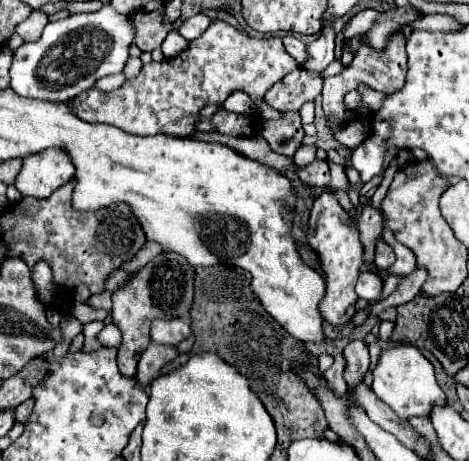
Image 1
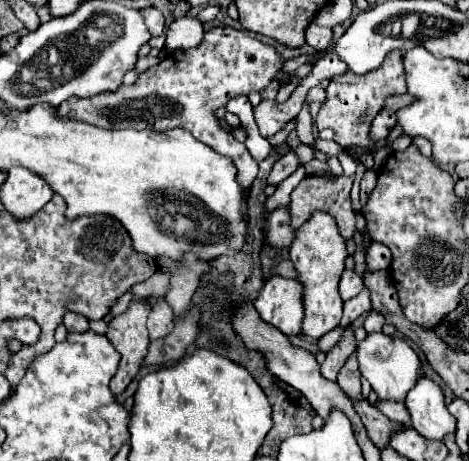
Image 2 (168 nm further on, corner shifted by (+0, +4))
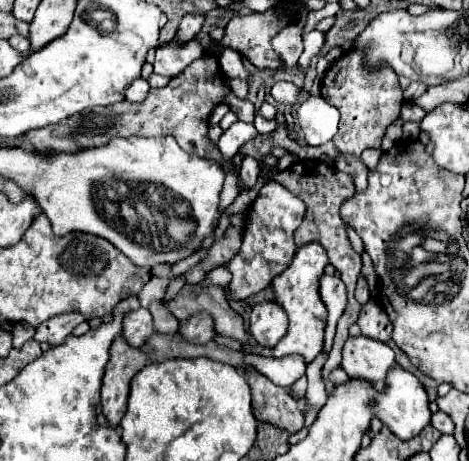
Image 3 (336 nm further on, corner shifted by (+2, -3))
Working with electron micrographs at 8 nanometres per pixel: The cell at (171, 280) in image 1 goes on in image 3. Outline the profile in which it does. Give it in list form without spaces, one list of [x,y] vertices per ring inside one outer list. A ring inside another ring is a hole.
[[[121,335],[111,345],[111,359],[105,367],[105,375],[101,379],[101,407],[109,427],[117,429],[119,421],[127,407],[129,383],[141,367],[147,365],[145,353],[135,347],[129,347]]]

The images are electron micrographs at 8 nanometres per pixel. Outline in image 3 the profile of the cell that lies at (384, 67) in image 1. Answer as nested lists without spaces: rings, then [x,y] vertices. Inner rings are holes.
[[[351,49],[343,53],[335,63],[329,65],[321,81],[321,97],[341,113],[339,131],[333,137],[335,149],[339,153],[353,153],[357,157],[361,157],[363,149],[381,147],[385,129],[399,117],[403,105],[399,79],[393,67],[369,69],[363,65],[363,57],[363,49]]]

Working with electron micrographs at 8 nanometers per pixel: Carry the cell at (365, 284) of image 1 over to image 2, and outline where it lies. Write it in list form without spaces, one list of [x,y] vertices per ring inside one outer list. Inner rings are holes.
[[[345,270],[345,272],[343,272],[341,282],[339,282],[339,292],[341,292],[343,300],[349,300],[349,298],[357,296],[363,288],[365,288],[363,278],[361,278],[355,270]]]

